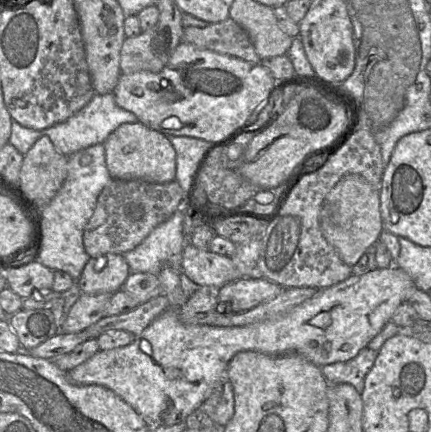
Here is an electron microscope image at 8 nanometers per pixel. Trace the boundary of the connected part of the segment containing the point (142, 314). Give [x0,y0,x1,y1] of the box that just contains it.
[85,294,169,339]

